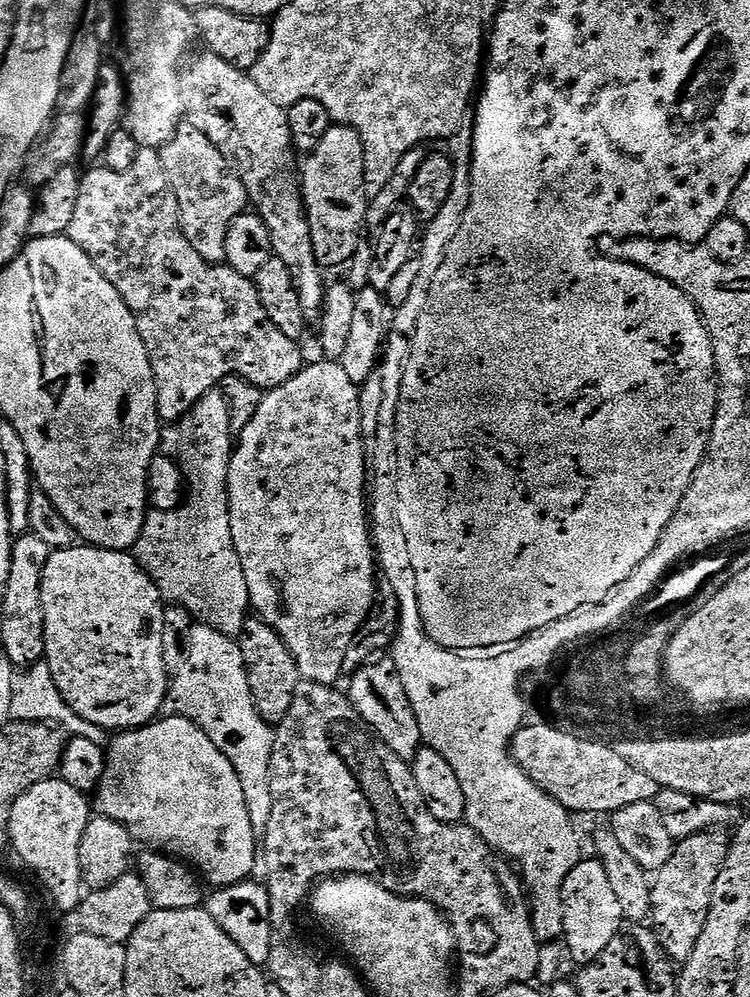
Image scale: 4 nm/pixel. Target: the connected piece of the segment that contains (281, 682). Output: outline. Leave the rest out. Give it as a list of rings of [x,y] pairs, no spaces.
[[[259,618],[249,619],[245,623],[244,631],[239,633],[238,643],[256,712],[269,726],[279,726],[286,714],[290,714],[296,690],[302,683],[300,667],[296,665],[296,659],[283,638]]]

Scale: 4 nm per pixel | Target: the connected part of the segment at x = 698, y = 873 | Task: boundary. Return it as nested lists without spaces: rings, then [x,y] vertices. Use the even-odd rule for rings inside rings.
[[[700,832],[697,836],[689,835],[684,845],[678,850],[678,854],[663,869],[660,878],[660,889],[657,894],[656,914],[654,925],[656,932],[660,935],[660,952],[664,960],[674,970],[680,970],[693,957],[701,935],[705,931],[705,925],[709,922],[710,909],[713,904],[713,889],[717,879],[725,869],[726,856],[730,852],[731,839],[720,832]]]

